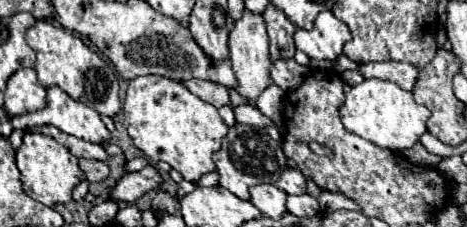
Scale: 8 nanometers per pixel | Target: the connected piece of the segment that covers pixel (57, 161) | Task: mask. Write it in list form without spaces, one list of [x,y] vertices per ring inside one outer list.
[[[25,133],[23,145],[17,151],[17,167],[21,171],[23,191],[47,207],[69,203],[73,189],[85,179],[85,173],[77,165],[77,157],[49,135]]]

